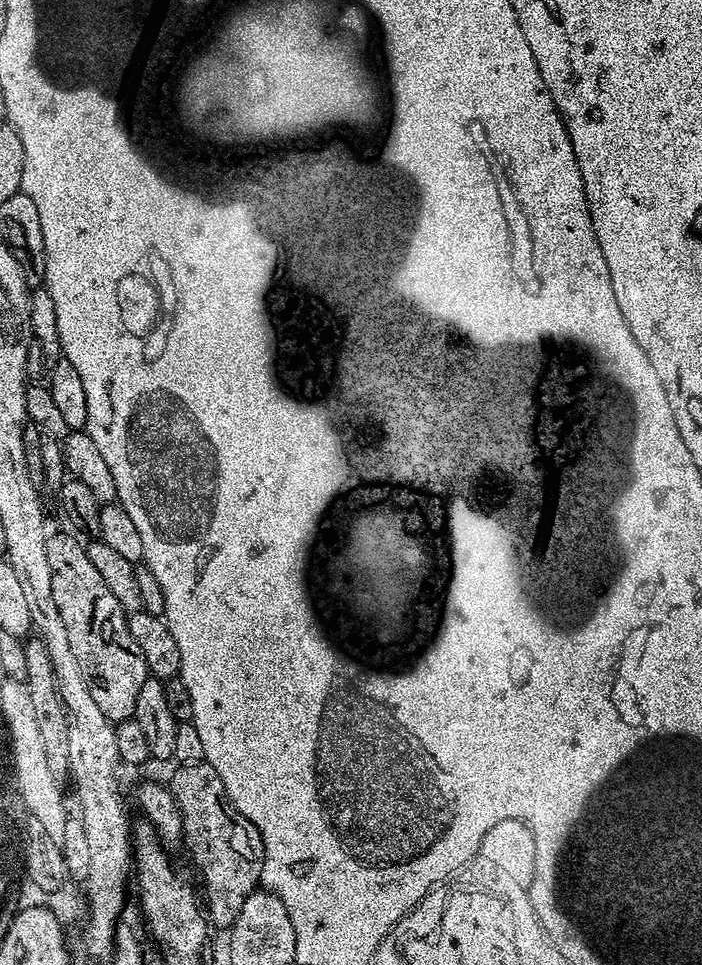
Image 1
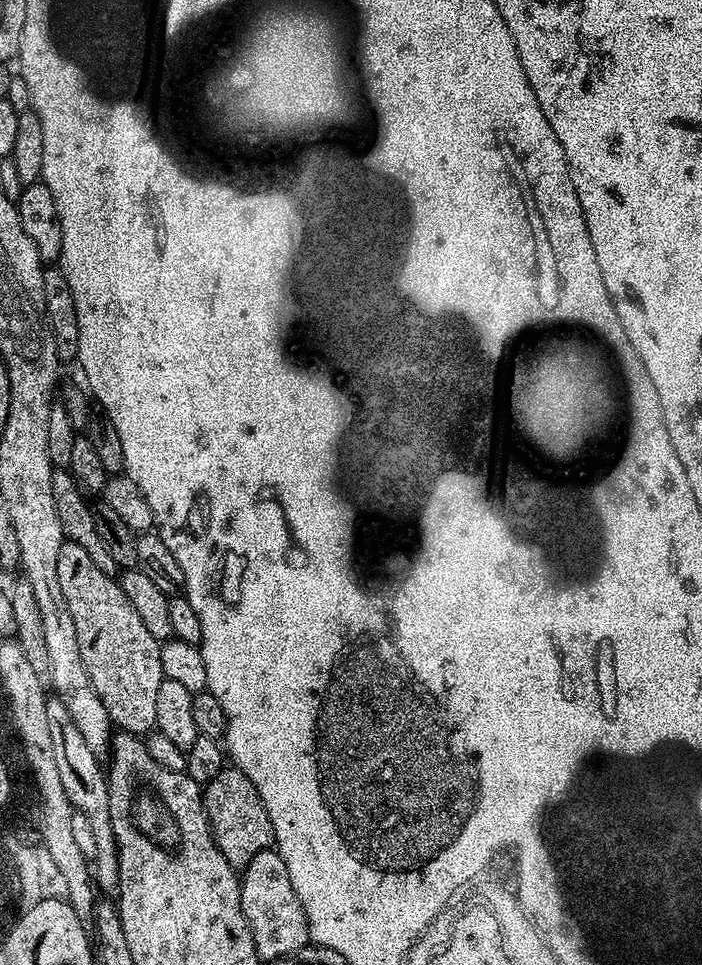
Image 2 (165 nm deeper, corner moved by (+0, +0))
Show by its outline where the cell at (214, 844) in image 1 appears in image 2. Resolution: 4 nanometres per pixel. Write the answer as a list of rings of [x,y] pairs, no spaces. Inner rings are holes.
[[[226,766],[218,774],[218,778],[203,785],[202,791],[204,809],[218,850],[222,850],[226,862],[230,862],[233,868],[243,870],[250,858],[254,858],[254,854],[273,847],[272,823],[262,806],[262,798],[254,782],[250,782],[246,774],[242,774],[235,766]]]

